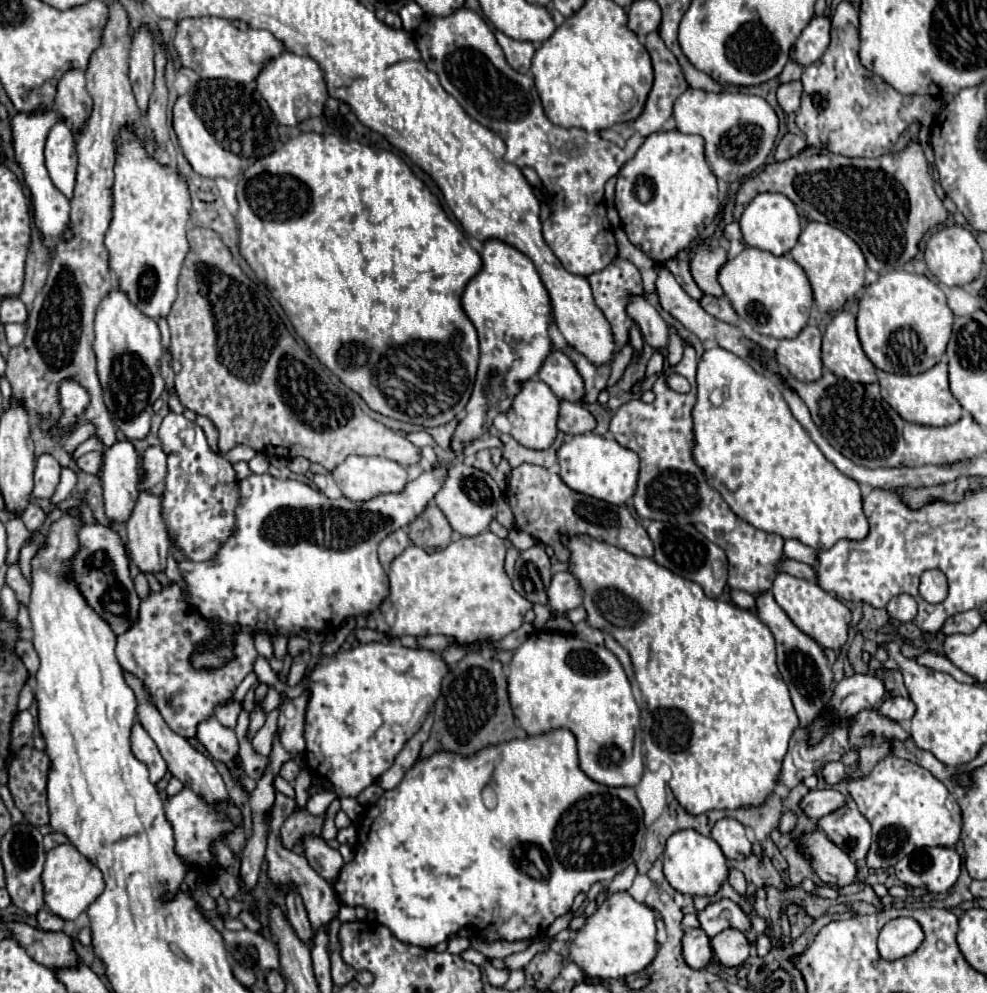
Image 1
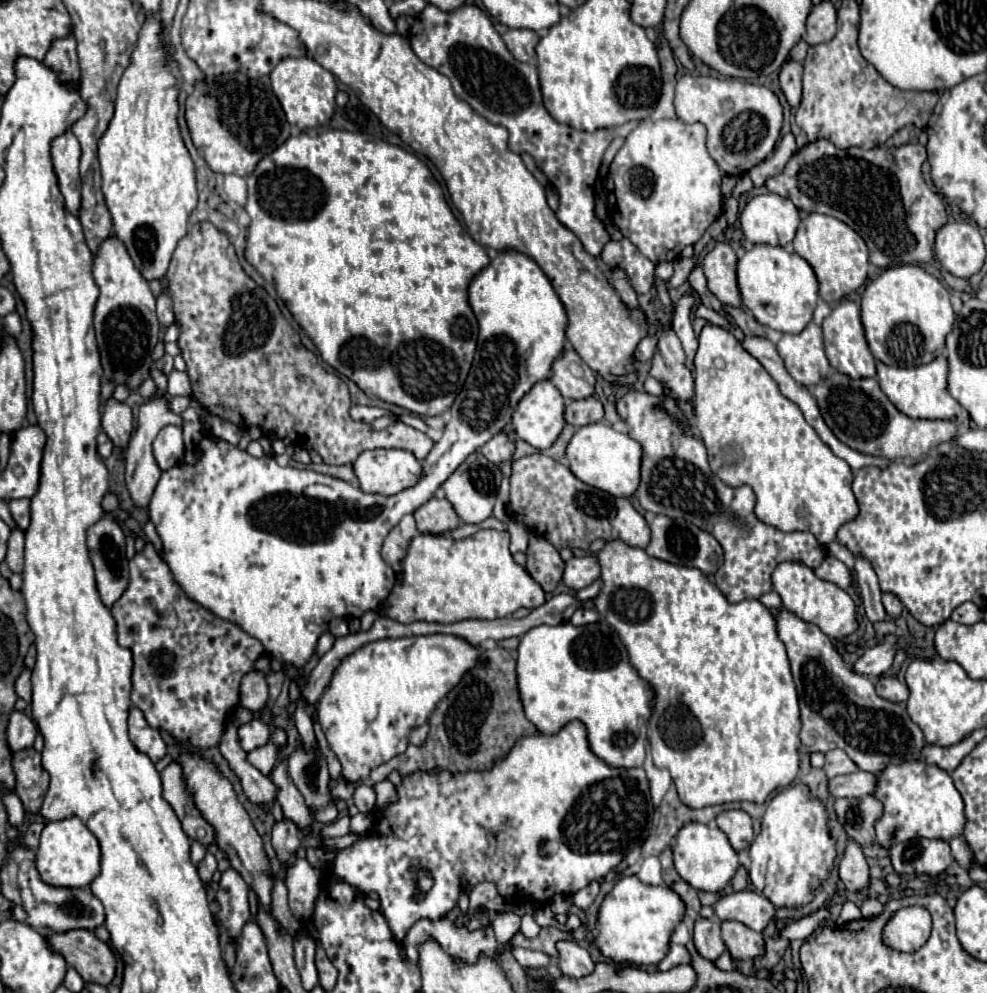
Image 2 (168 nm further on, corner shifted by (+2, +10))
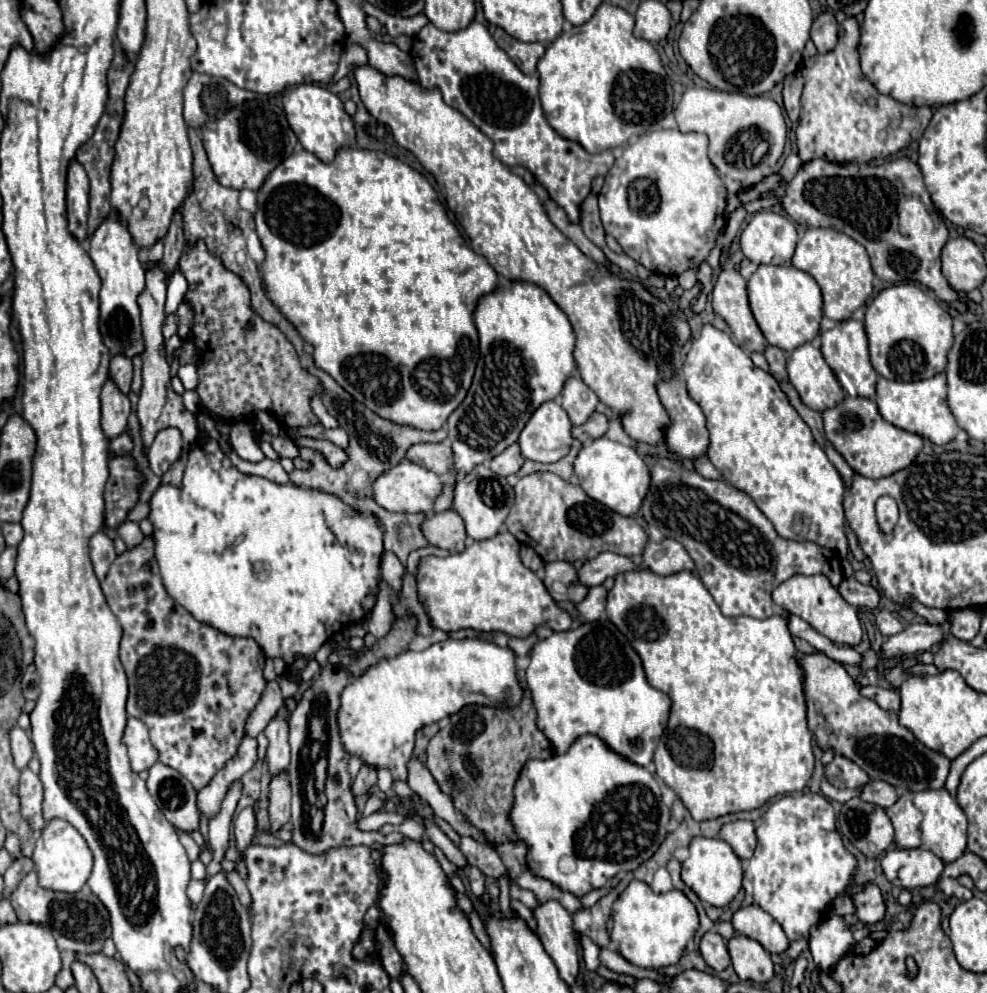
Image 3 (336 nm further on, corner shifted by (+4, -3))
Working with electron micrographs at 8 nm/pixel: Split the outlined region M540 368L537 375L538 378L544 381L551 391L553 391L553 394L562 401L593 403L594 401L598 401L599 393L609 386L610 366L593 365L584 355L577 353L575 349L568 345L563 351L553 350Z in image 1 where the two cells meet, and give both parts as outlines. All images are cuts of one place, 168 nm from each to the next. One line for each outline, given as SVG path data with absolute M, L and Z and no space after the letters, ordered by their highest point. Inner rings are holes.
M566 346L563 351L568 355L575 367L579 370L585 383L585 397L583 403L598 401L598 395L609 386L610 366L597 366L590 363L584 355L577 353L571 346Z
M553 350L538 371L540 378L562 401L583 403L585 383L572 359L562 350Z

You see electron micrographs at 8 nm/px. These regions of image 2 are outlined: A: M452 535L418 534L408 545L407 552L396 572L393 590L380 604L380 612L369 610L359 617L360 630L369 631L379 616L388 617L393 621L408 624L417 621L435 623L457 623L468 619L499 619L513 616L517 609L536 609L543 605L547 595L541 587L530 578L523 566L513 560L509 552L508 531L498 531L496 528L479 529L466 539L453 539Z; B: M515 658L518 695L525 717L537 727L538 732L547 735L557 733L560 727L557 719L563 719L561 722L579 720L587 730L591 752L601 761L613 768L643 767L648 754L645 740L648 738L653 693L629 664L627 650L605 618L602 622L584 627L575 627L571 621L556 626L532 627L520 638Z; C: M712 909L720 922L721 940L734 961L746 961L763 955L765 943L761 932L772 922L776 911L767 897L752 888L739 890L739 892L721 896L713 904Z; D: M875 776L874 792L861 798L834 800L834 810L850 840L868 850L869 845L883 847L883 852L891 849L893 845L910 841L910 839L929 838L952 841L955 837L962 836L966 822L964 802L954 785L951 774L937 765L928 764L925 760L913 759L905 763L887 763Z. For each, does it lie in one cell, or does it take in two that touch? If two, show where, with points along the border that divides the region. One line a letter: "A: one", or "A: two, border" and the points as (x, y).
A: one
B: one
C: two, border (720, 922), (725, 919), (736, 920), (760, 932)
D: two, border (872, 793), (882, 806), (881, 814), (873, 823), (875, 846)

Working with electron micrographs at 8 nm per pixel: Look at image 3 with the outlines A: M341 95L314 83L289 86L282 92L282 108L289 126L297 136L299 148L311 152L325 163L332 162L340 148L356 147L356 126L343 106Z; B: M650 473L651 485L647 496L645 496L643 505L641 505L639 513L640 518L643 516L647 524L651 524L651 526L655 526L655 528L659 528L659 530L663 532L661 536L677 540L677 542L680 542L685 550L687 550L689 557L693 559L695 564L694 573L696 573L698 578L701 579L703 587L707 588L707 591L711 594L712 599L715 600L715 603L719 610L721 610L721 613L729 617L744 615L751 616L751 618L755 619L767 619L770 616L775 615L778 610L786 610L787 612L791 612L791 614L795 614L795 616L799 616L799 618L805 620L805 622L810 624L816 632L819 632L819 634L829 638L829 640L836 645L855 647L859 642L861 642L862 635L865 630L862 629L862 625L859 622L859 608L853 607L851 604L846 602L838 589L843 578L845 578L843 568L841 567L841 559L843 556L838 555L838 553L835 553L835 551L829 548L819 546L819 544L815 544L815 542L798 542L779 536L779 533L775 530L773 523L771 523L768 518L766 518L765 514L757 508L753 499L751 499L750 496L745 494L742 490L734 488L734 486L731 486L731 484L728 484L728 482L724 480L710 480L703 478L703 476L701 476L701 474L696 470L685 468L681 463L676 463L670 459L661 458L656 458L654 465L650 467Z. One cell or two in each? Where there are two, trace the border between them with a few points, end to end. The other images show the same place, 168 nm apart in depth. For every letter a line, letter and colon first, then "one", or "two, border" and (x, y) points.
A: one
B: two, border (837, 587), (823, 574), (791, 575), (782, 581), (771, 593), (773, 604), (777, 610)

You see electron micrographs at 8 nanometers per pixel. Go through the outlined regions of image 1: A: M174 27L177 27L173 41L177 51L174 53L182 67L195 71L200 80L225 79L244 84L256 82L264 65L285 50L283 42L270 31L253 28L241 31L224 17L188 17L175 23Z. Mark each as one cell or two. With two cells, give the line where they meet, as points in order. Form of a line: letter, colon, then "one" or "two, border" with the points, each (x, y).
A: one

